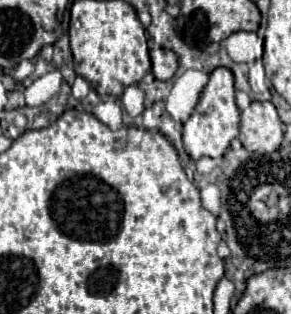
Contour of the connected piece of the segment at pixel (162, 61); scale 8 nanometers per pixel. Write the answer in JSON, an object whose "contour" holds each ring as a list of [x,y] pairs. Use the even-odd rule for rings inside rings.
{"contour":[[[156,47],[150,51],[150,59],[152,59],[152,75],[156,79],[168,81],[174,77],[174,73],[178,69],[178,57],[174,51]]]}

